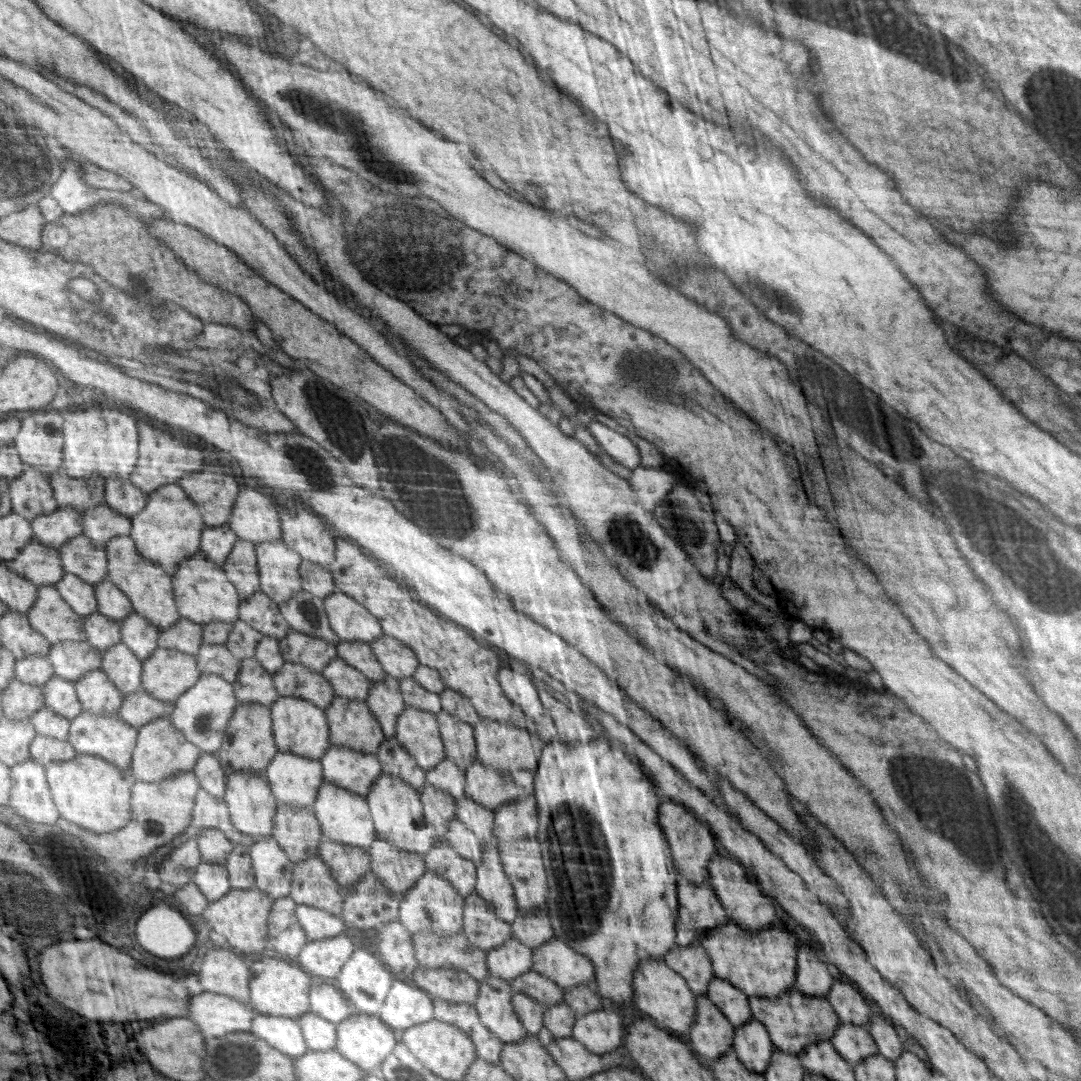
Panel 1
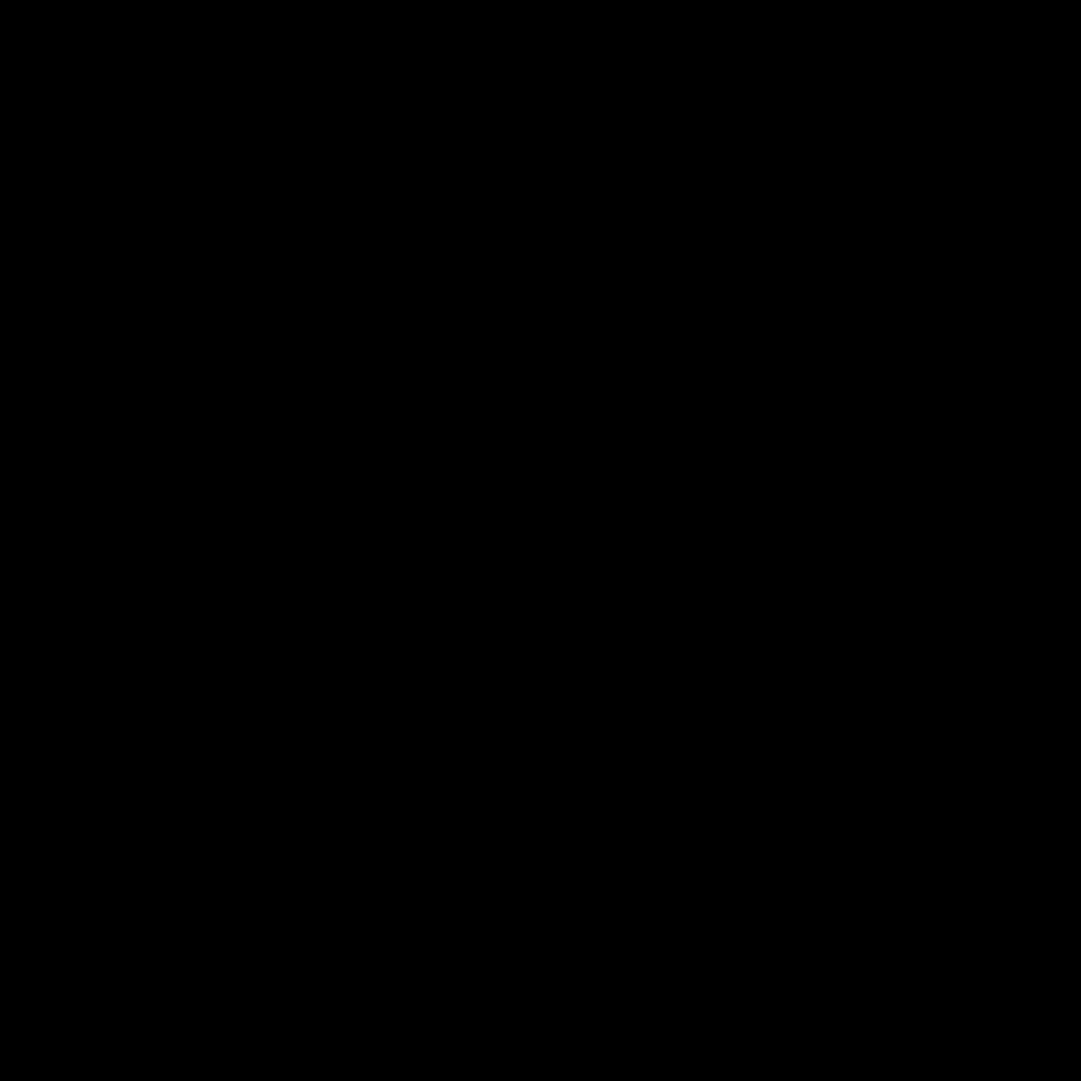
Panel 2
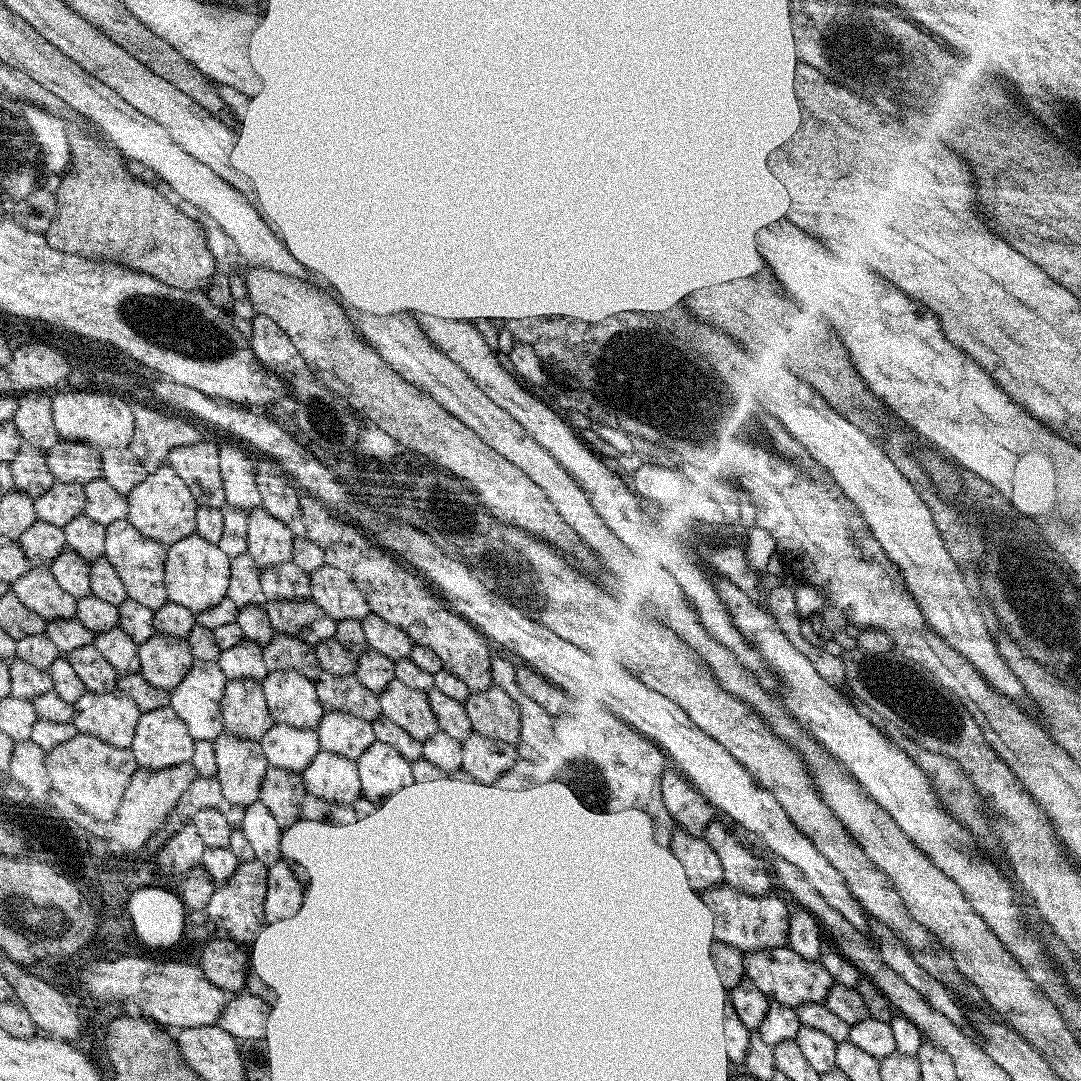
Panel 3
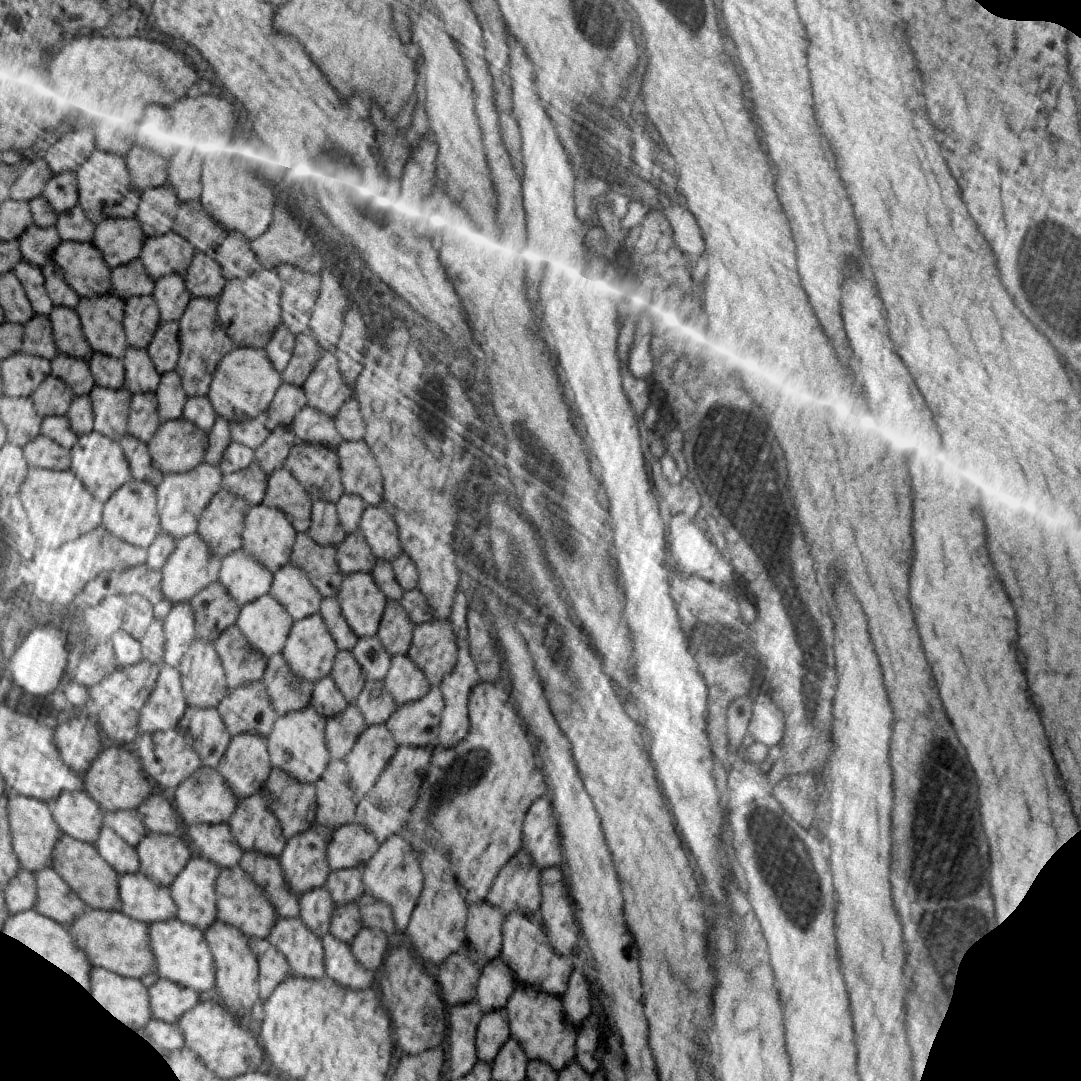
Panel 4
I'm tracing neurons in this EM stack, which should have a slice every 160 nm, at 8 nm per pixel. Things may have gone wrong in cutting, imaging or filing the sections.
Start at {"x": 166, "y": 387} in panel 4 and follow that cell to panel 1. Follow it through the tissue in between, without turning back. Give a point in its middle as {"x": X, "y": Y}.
{"x": 137, "y": 632}

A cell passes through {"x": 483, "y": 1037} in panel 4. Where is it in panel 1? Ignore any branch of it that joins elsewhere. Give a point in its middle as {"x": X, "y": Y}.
{"x": 752, "y": 1044}

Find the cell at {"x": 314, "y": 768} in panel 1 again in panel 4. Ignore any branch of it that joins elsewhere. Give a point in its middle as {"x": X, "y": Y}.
{"x": 245, "y": 579}

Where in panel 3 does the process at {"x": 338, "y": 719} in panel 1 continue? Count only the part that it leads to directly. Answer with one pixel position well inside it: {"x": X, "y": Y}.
{"x": 347, "y": 693}

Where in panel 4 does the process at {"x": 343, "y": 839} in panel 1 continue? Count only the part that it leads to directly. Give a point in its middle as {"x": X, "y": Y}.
{"x": 266, "y": 626}

